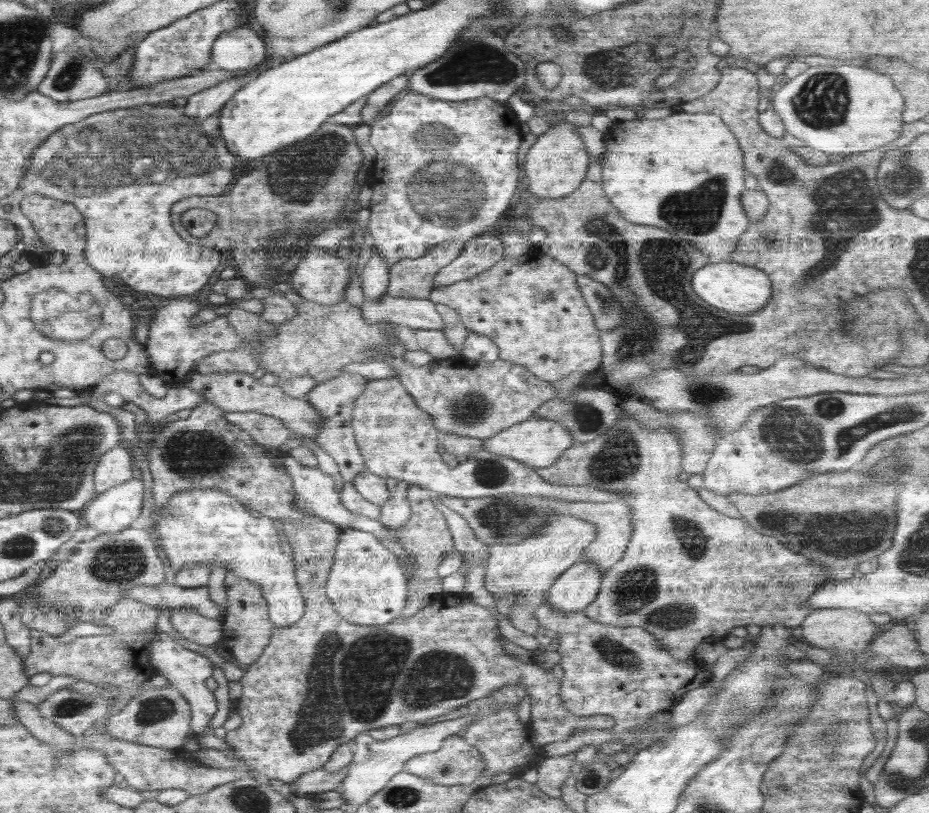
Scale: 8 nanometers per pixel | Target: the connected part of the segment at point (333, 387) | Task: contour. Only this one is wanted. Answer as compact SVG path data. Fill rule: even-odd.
M342 372L340 376L318 384L313 387L304 398L321 414L321 429L314 438L335 461L344 482L354 482L354 478L363 473L367 468L364 457L360 454L360 449L355 441L355 434L351 427L352 409L355 400L362 394L368 378L360 375L350 375Z

